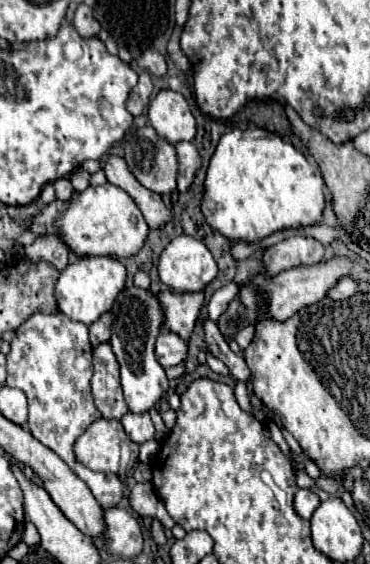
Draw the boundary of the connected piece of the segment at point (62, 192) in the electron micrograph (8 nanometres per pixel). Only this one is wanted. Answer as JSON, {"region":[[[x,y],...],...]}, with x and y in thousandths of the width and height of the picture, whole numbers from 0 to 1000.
{"region":[[[165,314],[165,317],[143,321],[143,332],[149,332],[149,346],[154,346],[159,356],[181,356],[192,349],[192,342],[197,342],[197,328],[192,328],[192,321],[181,314]]]}

